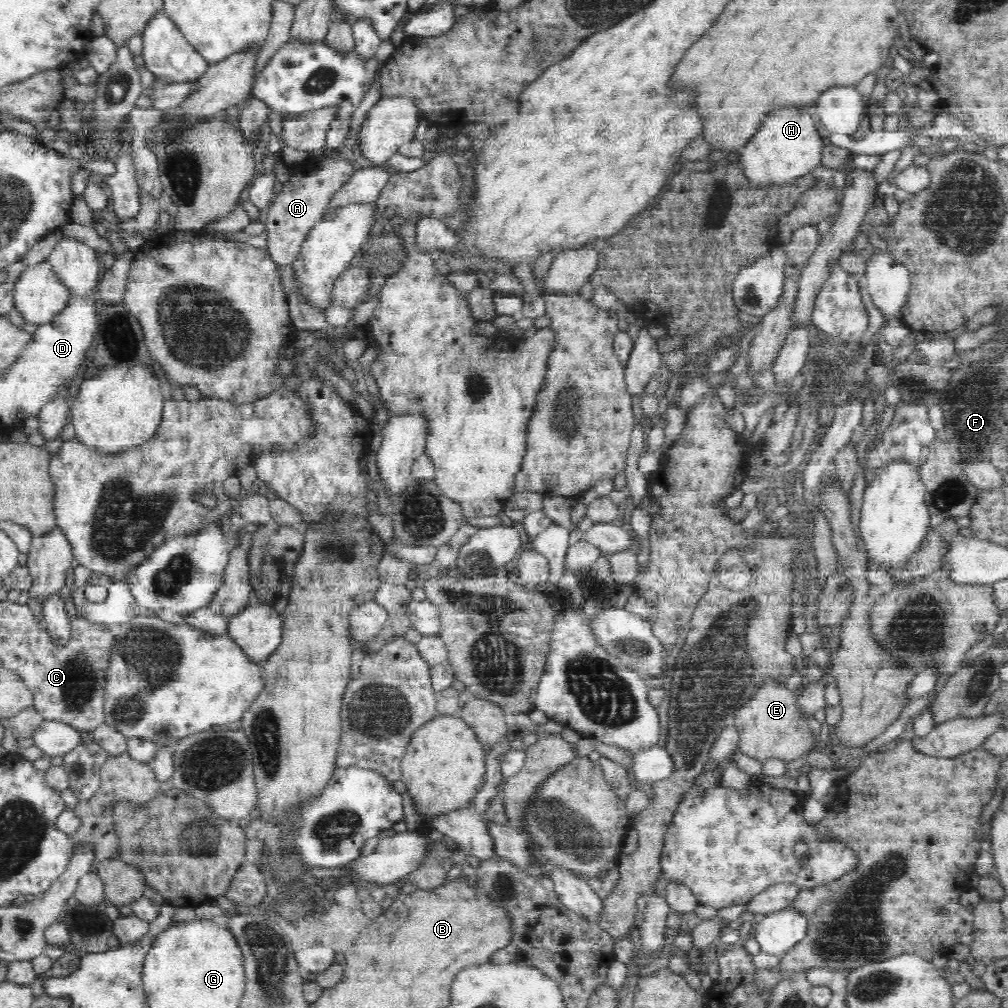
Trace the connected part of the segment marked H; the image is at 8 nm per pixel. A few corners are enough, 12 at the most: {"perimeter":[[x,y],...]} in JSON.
{"perimeter":[[782,109],[734,157],[760,189],[822,162],[816,119]]}

